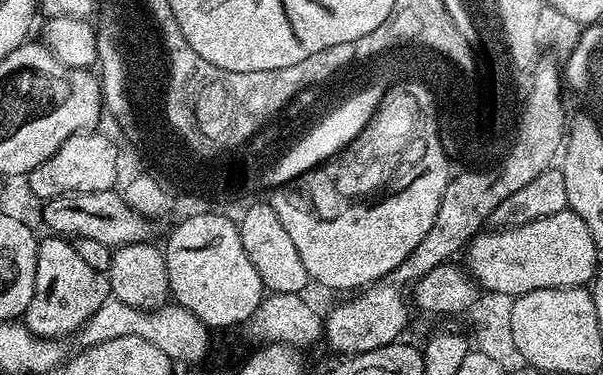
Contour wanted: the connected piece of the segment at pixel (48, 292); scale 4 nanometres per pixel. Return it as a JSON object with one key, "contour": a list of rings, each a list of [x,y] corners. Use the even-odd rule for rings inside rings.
{"contour":[[[63,237],[39,239],[37,277],[33,285],[33,301],[29,301],[25,326],[43,339],[62,340],[63,335],[74,336],[111,295],[106,274],[98,271],[74,242]]]}

